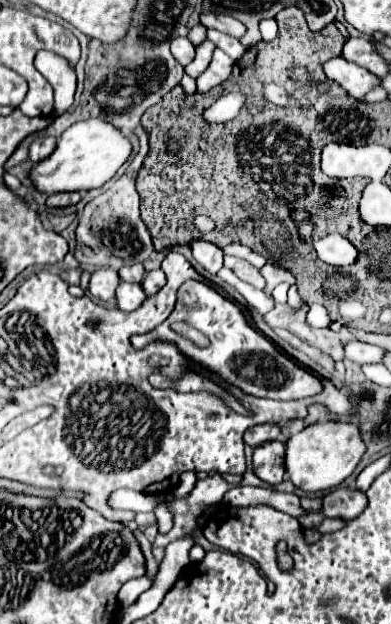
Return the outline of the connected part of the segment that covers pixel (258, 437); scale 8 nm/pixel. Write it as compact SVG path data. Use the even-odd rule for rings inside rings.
M274 423L254 425L254 427L250 427L250 429L244 433L244 443L256 447L256 445L260 445L260 443L264 443L264 441L276 439L278 433L280 433L280 427L274 425Z

